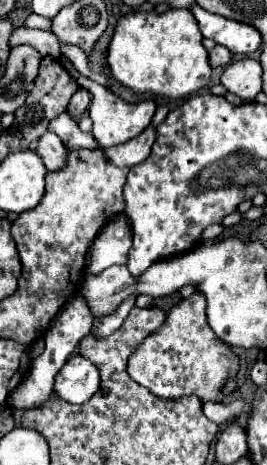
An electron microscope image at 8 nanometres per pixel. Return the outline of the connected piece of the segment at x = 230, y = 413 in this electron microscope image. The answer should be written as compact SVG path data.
M240 399L234 401L234 403L230 403L230 405L224 405L224 403L204 403L202 411L216 425L224 425L224 423L236 419L236 415L242 411L242 405L244 403Z

